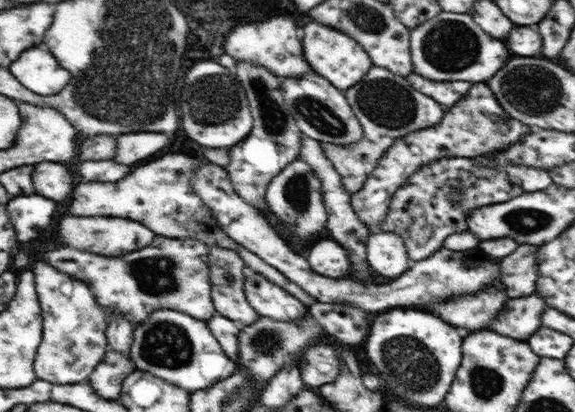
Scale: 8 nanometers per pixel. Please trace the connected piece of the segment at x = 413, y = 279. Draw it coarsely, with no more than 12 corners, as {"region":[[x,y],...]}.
{"region":[[225,168],[192,186],[233,241],[321,302],[370,312],[474,294],[501,276],[481,249],[440,247],[384,286],[324,278],[234,191]]}

